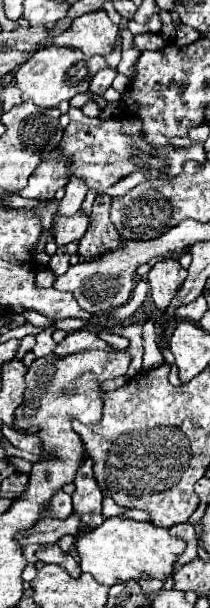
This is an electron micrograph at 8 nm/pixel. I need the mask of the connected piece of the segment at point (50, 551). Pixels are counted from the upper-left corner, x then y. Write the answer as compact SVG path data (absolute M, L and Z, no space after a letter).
M53 542L53 544L43 544L43 546L39 546L39 550L37 550L37 560L41 560L41 562L53 562L53 564L61 564L61 566L65 566L71 574L81 574L81 570L79 570L79 564L73 560L73 556L71 554L67 554L67 552L63 552L61 550L61 546L57 544L57 542Z

